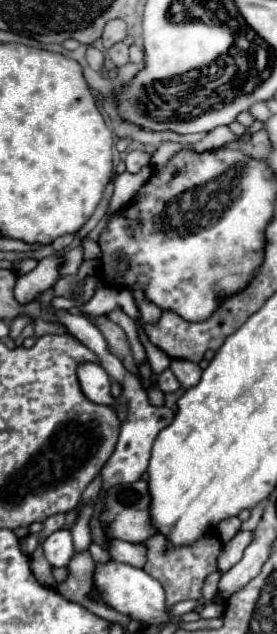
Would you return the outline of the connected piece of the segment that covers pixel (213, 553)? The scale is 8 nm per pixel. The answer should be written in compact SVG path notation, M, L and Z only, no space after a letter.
M205 532L199 540L185 546L173 546L163 534L155 534L145 542L147 564L145 572L159 580L167 592L167 606L175 606L181 600L199 600L205 578L217 570L217 554L221 550L221 540L215 532Z

